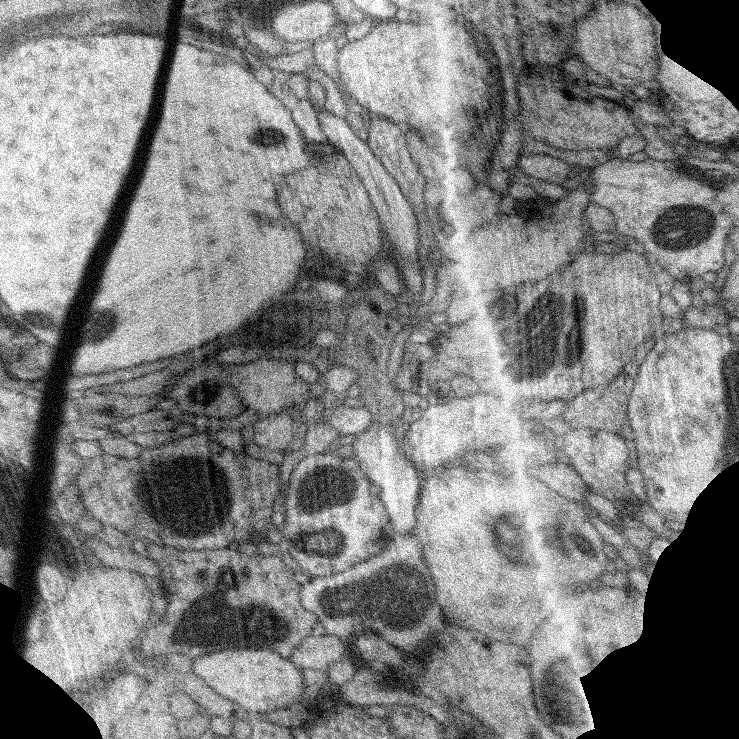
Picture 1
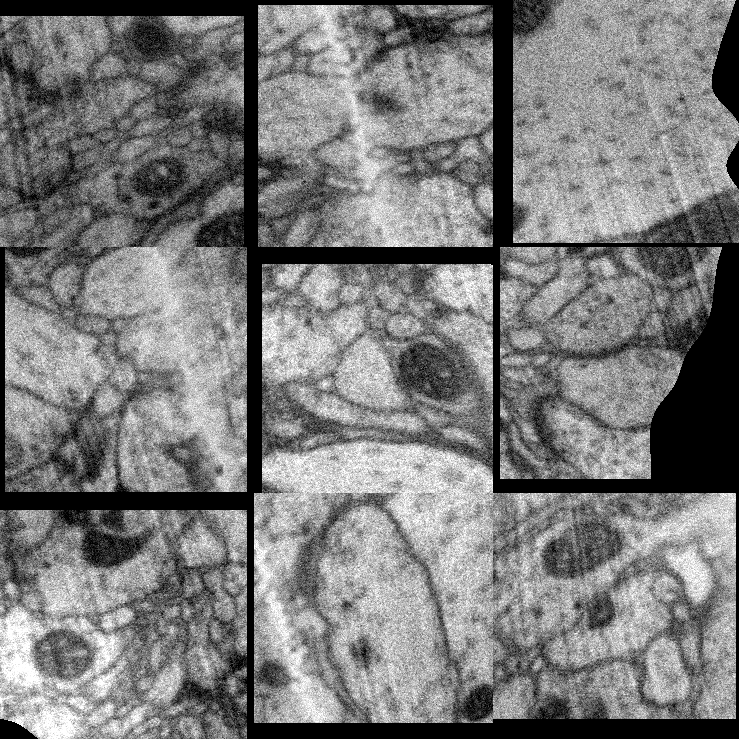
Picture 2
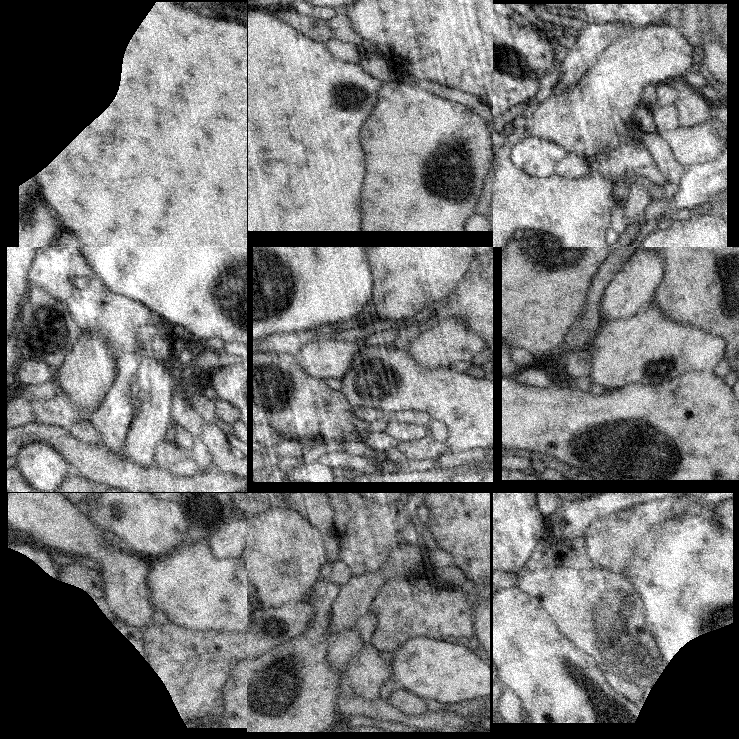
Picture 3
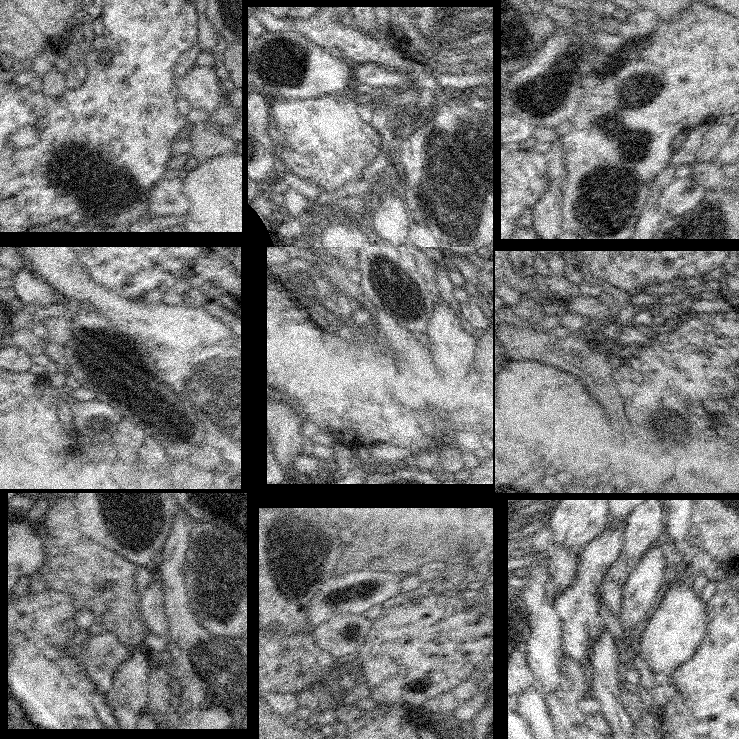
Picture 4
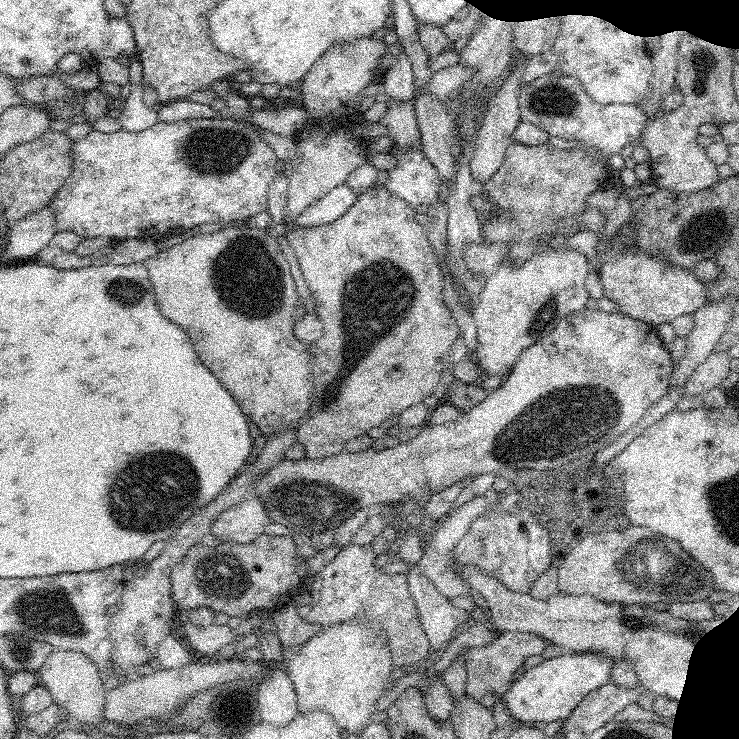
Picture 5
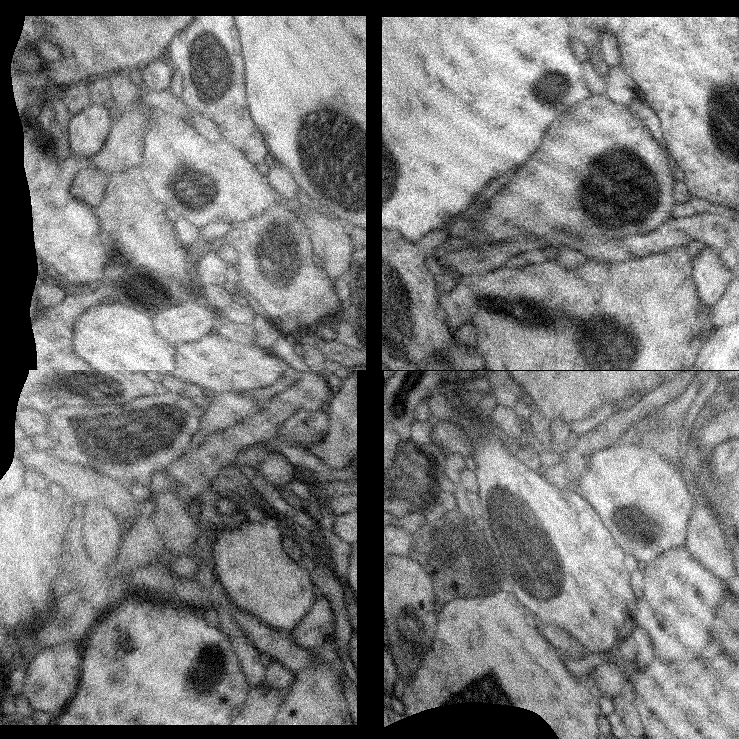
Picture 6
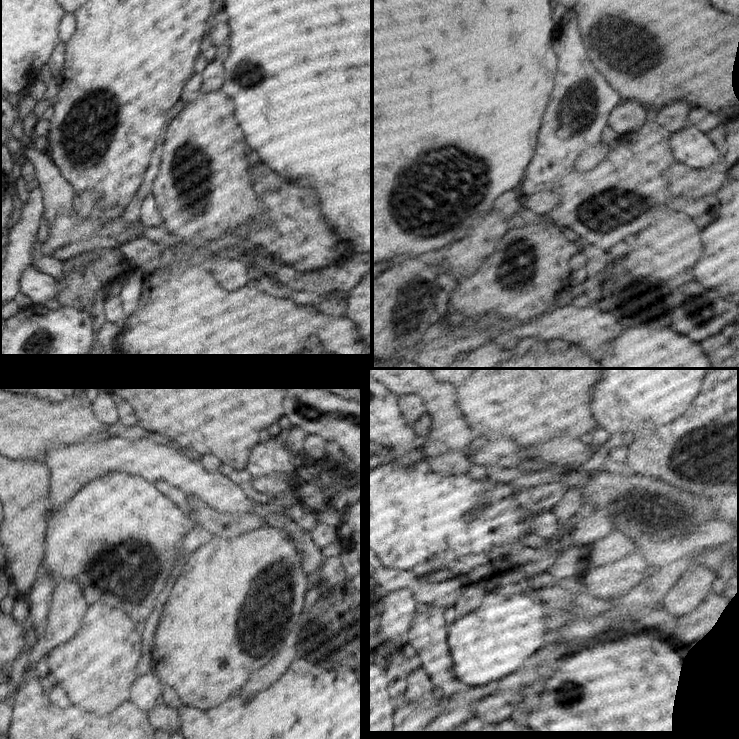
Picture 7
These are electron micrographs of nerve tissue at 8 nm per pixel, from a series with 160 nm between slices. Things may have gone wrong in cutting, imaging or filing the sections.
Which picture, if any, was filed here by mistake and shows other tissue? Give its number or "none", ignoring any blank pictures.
4

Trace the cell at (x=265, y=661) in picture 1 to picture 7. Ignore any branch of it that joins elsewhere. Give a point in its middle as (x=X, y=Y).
(x=485, y=643)

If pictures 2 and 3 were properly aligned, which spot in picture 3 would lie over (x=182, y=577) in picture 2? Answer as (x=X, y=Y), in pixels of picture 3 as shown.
(x=659, y=210)

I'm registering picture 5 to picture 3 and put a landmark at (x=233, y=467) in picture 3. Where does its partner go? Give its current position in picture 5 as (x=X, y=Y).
(x=244, y=646)

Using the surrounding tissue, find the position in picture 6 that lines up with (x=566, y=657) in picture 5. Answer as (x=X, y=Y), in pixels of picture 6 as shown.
(x=292, y=568)

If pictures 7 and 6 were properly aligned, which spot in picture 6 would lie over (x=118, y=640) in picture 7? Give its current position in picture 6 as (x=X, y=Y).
(x=662, y=584)

